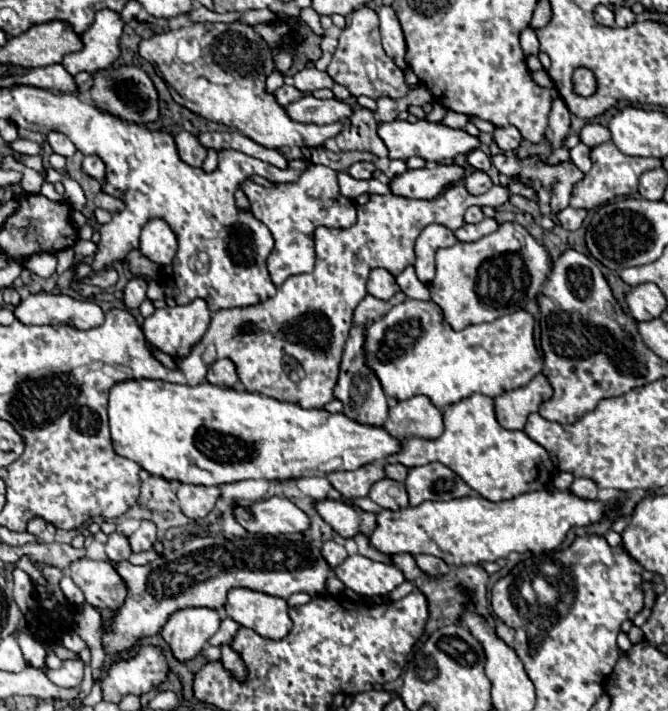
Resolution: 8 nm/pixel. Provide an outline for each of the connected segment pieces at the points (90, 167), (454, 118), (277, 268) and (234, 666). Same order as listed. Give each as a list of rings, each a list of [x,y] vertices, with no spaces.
[[[86,156],[82,162],[82,172],[88,174],[90,178],[104,176],[104,162],[98,156]]]
[[[446,112],[446,116],[442,118],[442,122],[440,124],[444,124],[444,126],[448,126],[448,128],[464,128],[466,124],[468,124],[468,116],[466,114],[458,114],[458,112]]]
[[[310,164],[304,174],[290,184],[272,184],[270,188],[246,180],[242,184],[244,194],[250,200],[252,214],[256,220],[268,226],[274,236],[274,250],[268,256],[268,270],[274,286],[280,286],[286,278],[310,272],[314,268],[314,238],[312,232],[318,226],[348,228],[356,222],[356,206],[344,198],[338,190],[336,172],[328,166]]]
[[[220,646],[220,650],[222,650],[222,662],[224,662],[224,666],[228,666],[234,674],[236,674],[236,678],[244,678],[242,674],[244,674],[244,664],[242,664],[242,660],[238,658],[238,654],[230,648],[230,646]]]

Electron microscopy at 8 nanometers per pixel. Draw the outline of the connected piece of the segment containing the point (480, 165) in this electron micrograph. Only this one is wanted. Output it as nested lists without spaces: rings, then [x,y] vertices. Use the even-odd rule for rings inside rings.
[[[475,149],[467,155],[466,162],[477,170],[486,172],[491,167],[490,157],[480,149]]]

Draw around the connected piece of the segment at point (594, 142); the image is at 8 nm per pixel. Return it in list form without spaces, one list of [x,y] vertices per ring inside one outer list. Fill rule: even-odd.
[[[590,122],[582,128],[580,132],[580,140],[586,144],[586,146],[598,146],[598,144],[604,144],[604,142],[610,142],[612,136],[610,136],[610,130],[602,124],[596,124],[596,122]]]

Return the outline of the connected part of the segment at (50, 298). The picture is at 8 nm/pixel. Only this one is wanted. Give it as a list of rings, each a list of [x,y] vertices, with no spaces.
[[[44,290],[30,294],[26,300],[22,300],[14,308],[14,316],[22,324],[70,322],[82,330],[96,328],[104,322],[104,312],[100,310],[100,306],[86,300],[74,300],[70,296],[54,296]]]

